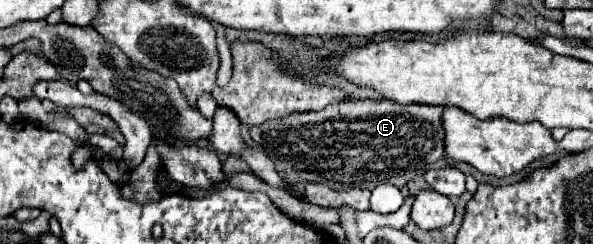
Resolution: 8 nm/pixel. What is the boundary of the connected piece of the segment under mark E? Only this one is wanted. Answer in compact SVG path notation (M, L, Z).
M355 100L355 102L337 102L329 104L317 112L295 112L281 120L271 120L261 126L249 128L253 142L259 142L263 148L275 152L277 158L285 162L293 162L297 170L317 172L323 180L343 186L359 186L373 180L387 180L393 176L401 176L405 172L413 172L417 168L429 166L445 156L443 142L443 108L441 106L425 106L425 104L407 104L399 106L391 100Z

